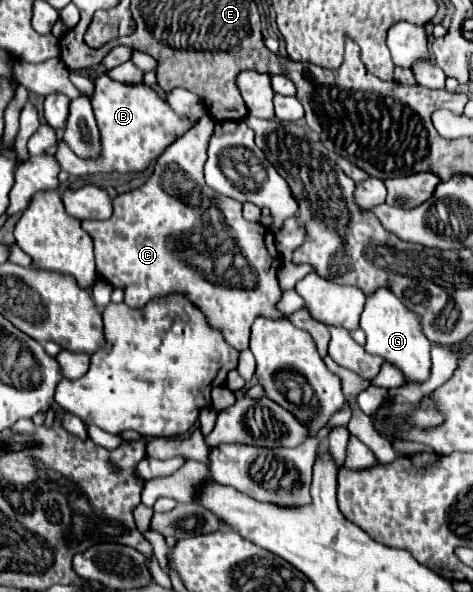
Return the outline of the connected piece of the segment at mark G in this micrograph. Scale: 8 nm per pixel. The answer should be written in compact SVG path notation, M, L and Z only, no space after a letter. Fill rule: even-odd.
M380 289L366 299L360 329L366 333L366 353L382 357L386 363L394 365L406 379L406 383L424 383L430 375L430 341L420 331L418 319L410 313L400 299L390 289Z

